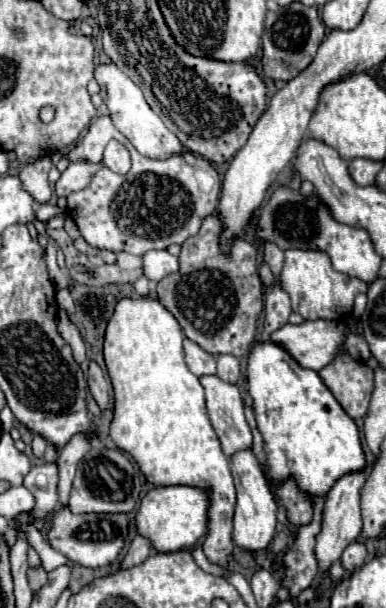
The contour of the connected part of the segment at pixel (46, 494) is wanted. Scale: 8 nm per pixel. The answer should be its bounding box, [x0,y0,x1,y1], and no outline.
[24,462,58,530]

